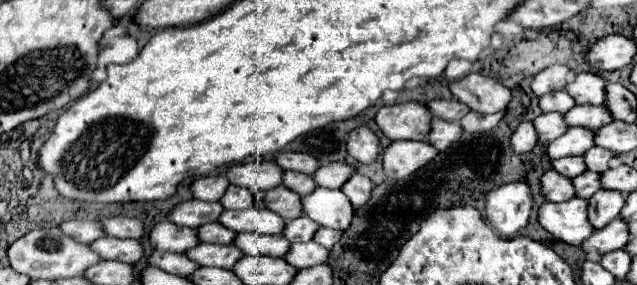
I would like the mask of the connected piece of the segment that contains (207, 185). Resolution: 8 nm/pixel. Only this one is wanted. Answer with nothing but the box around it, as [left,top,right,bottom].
[190,174,228,202]

